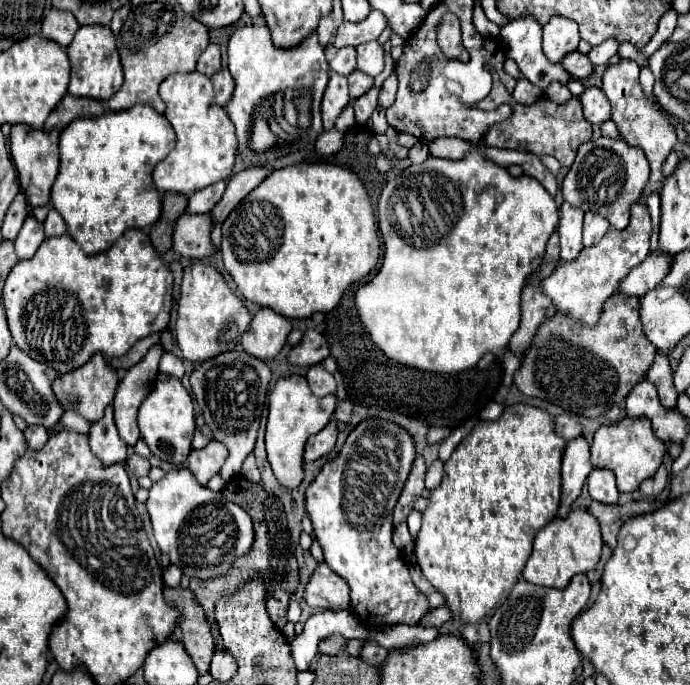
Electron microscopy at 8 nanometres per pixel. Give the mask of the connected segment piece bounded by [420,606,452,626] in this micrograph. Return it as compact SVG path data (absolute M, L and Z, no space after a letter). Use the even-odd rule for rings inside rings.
M442 606L442 608L436 608L434 612L430 612L430 616L424 616L420 622L428 622L428 626L442 626L450 620L450 612L448 612L448 606Z

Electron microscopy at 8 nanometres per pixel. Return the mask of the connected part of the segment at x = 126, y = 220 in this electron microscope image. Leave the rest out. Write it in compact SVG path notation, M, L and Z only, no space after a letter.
M134 106L130 110L122 110L122 112L106 112L100 118L78 118L76 122L72 122L62 134L60 134L60 172L56 176L56 182L52 186L52 206L62 214L62 218L68 224L68 234L80 244L80 248L86 254L100 254L104 250L108 250L112 246L112 242L116 242L116 238L120 238L120 234L126 228L144 228L144 226L152 226L156 222L156 218L160 218L160 198L162 194L156 190L156 186L152 186L152 170L156 168L158 162L162 162L174 148L176 144L176 134L168 122L166 116L158 114L152 106Z

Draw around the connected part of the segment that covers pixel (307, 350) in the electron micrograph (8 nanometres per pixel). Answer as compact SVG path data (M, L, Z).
M308 330L304 334L302 342L292 348L288 362L294 366L314 366L314 364L320 364L322 360L326 360L328 354L330 354L330 350L328 350L326 338L316 330Z

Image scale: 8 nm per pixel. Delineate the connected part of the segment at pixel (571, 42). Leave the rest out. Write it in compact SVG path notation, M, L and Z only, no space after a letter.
M554 16L544 28L542 28L542 52L550 62L560 62L564 54L570 54L572 50L578 48L580 34L576 22L564 18L564 16Z

